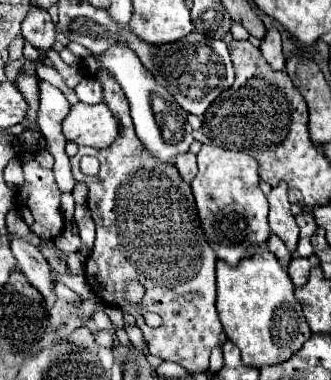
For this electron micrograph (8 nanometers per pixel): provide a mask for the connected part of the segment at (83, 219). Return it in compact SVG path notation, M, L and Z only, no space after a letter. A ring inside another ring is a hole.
M75 207L75 223L79 229L79 237L83 239L83 243L87 243L87 247L93 247L93 239L95 239L95 223L89 215L89 209L77 209Z

